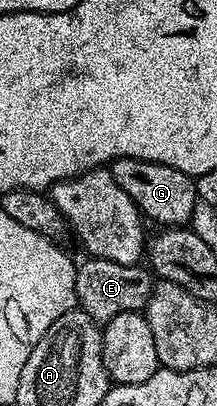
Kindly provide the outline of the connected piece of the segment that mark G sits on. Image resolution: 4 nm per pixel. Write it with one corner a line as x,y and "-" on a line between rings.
120,158
111,162
108,167
112,178
116,178
116,183
120,185
120,190
124,190
128,198
132,198
139,213
147,221
155,220
158,226
167,228
189,225
194,208
200,202
194,185
195,177
184,174
184,170
176,170
160,162
148,162
136,158

